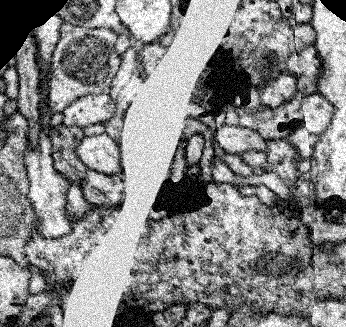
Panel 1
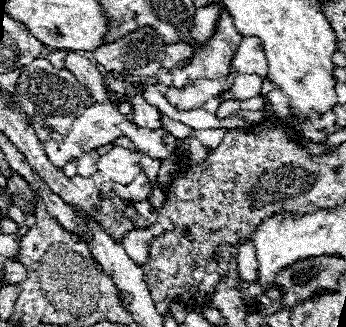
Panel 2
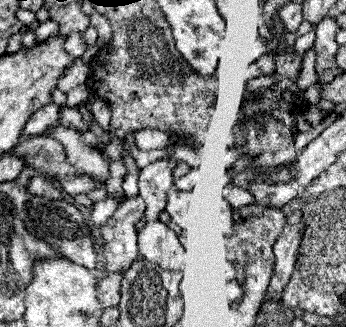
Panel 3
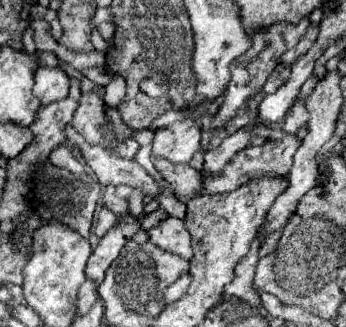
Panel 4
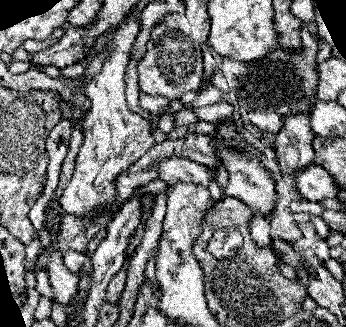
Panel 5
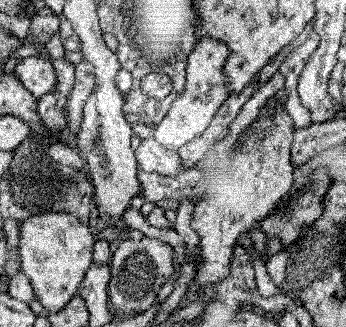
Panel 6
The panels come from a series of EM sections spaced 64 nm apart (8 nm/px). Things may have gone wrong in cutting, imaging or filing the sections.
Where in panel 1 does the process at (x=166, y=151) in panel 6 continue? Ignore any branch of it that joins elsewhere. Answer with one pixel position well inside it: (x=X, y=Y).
(x=101, y=154)

